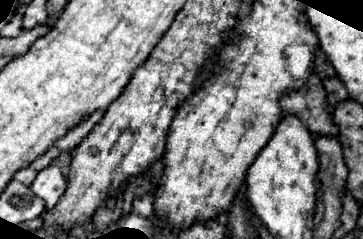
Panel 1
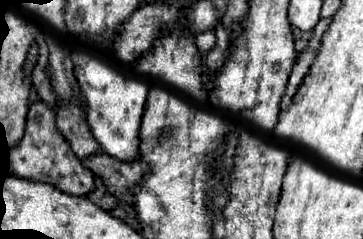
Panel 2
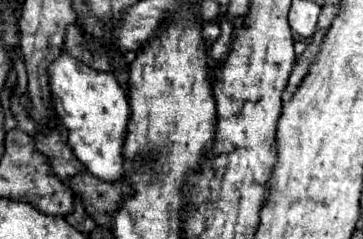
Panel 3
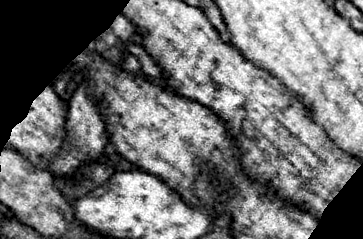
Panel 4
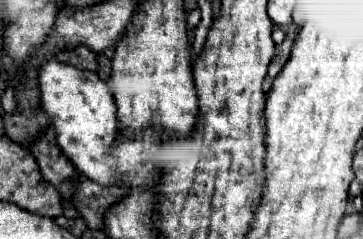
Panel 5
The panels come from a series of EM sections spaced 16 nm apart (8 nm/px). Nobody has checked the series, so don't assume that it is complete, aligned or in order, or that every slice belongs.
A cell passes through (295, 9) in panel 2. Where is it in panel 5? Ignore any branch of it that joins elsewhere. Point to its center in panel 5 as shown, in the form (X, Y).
(283, 1)

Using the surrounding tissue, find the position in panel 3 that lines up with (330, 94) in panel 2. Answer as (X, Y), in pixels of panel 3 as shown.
(330, 95)

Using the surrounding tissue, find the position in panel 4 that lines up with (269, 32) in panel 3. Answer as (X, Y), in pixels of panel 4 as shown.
(164, 17)

